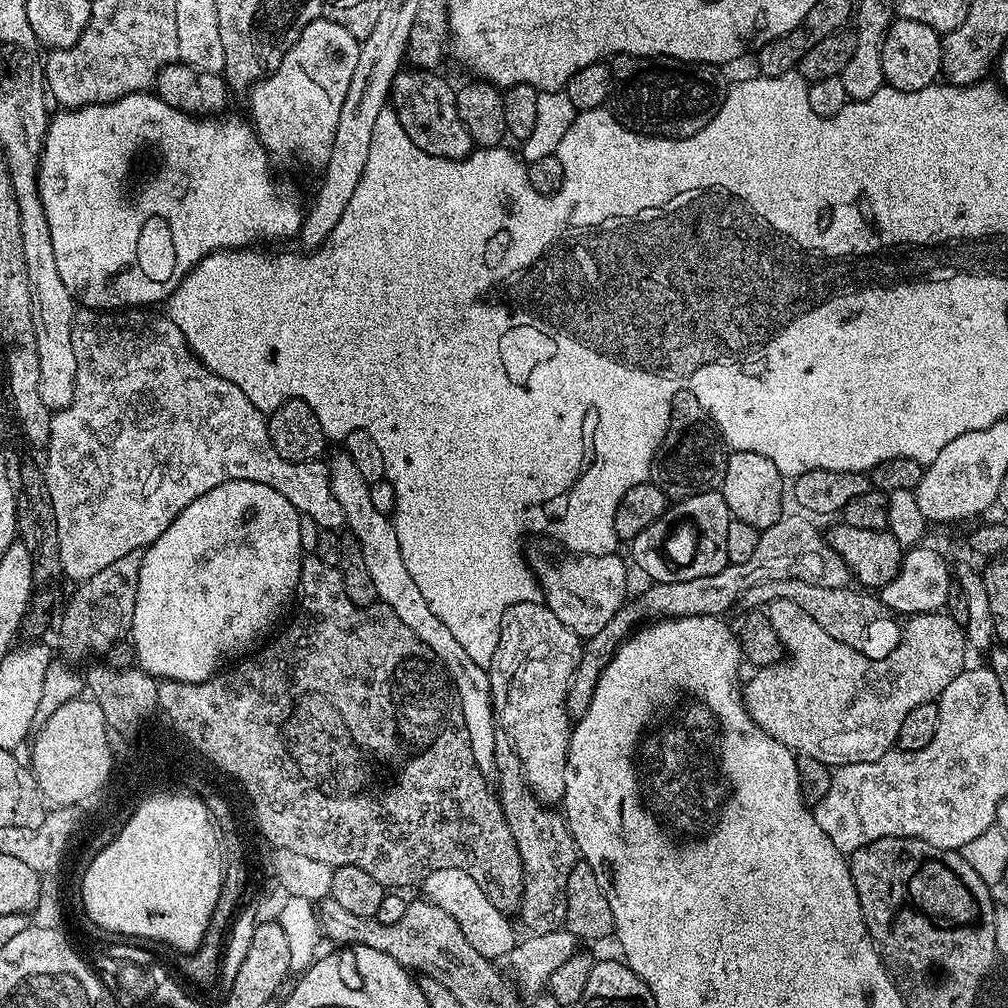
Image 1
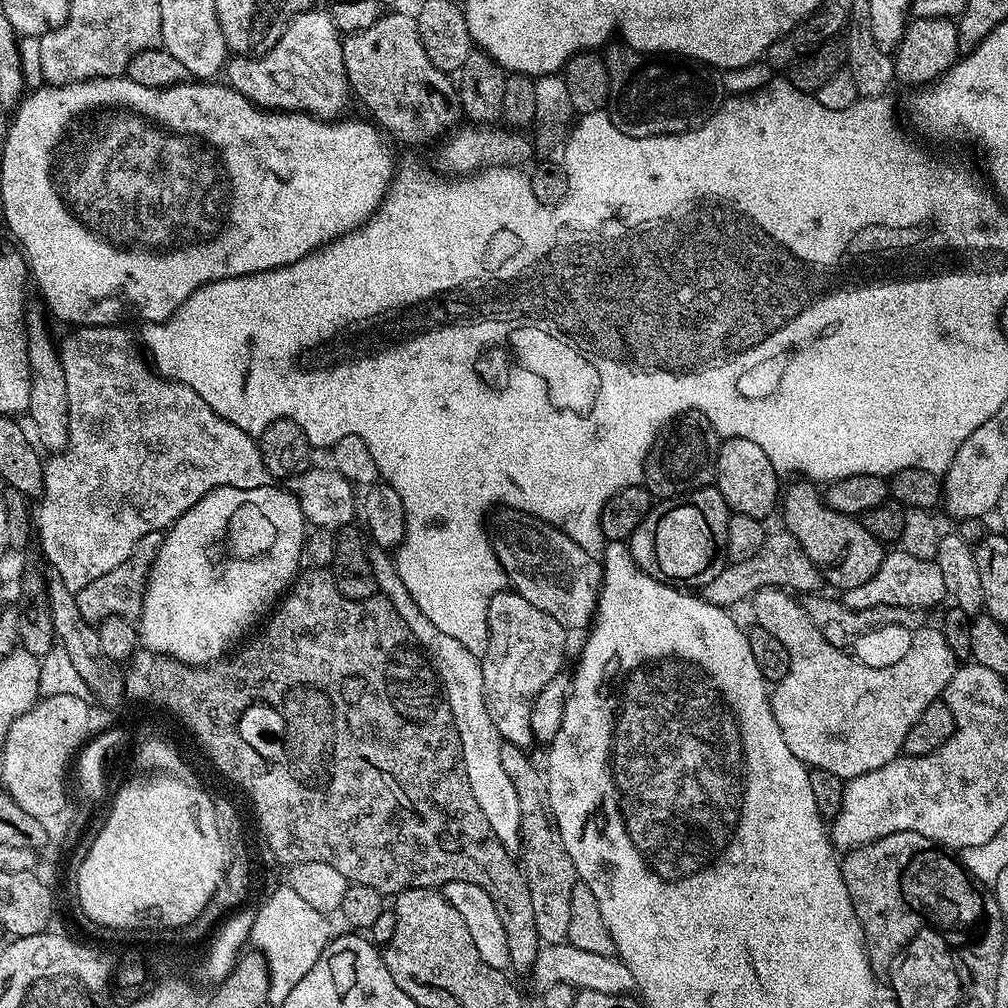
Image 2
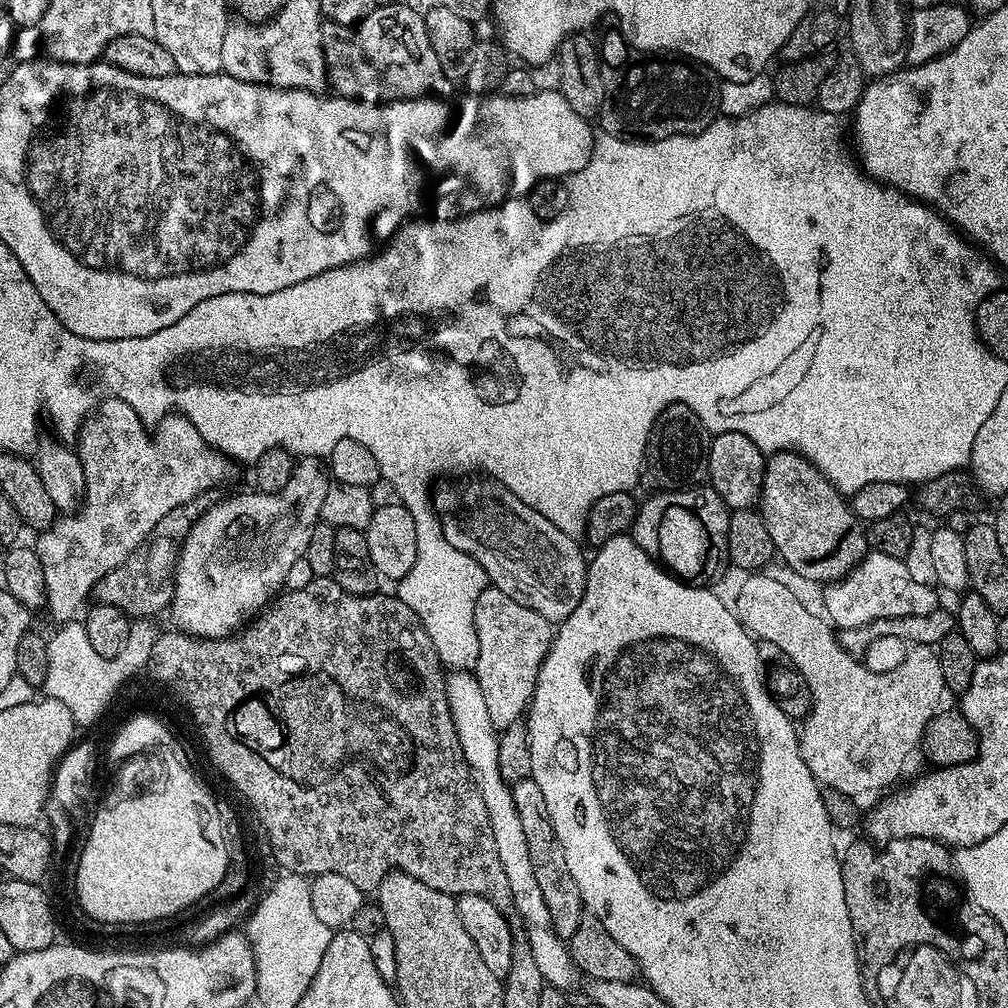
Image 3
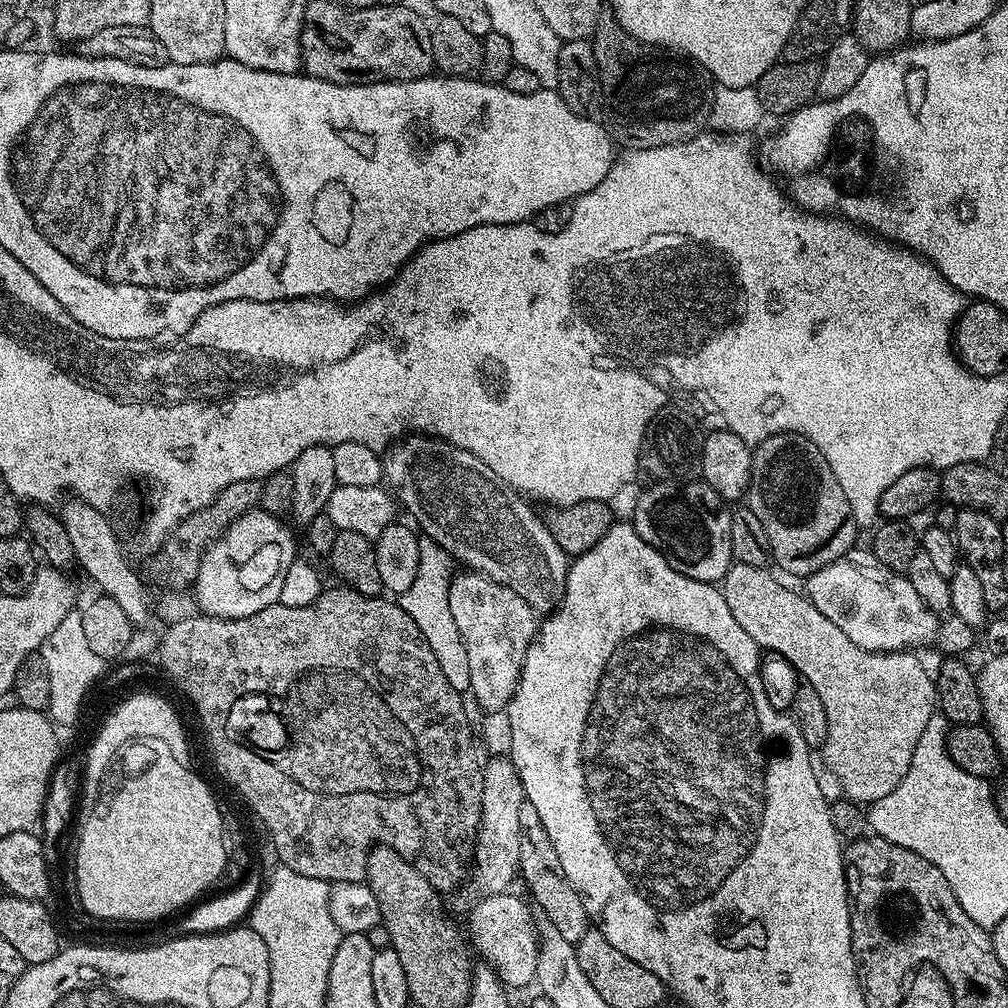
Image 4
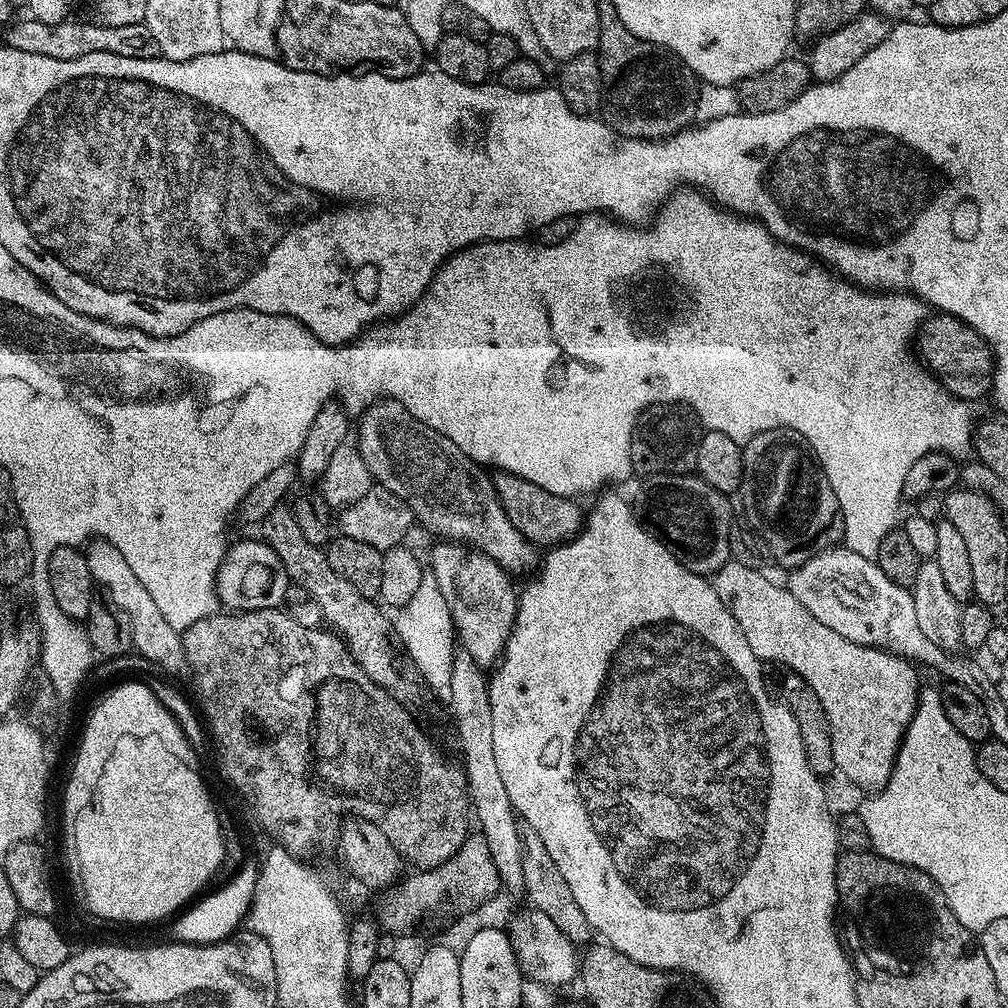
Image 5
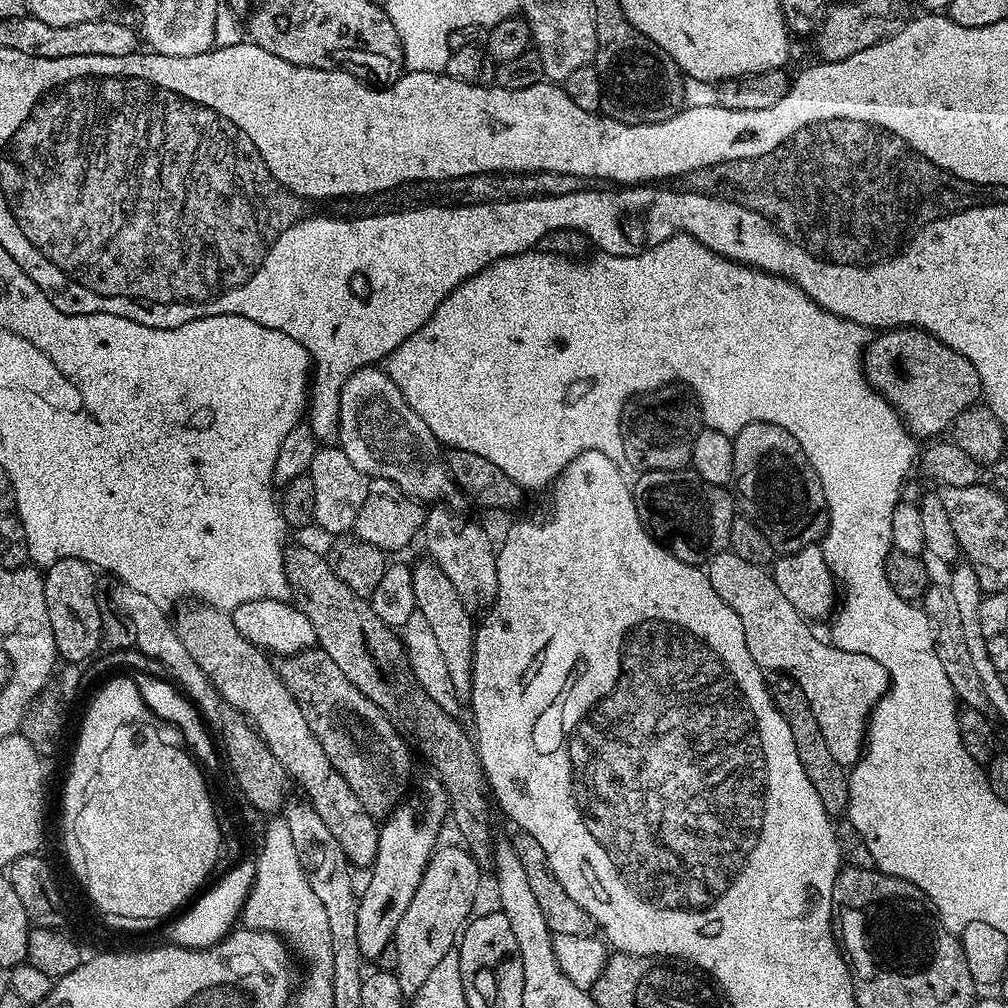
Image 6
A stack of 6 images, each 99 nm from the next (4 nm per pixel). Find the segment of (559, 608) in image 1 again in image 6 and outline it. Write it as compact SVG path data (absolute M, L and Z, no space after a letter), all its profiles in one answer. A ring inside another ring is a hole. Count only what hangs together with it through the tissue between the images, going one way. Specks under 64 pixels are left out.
M383 367L360 368L342 386L338 447L365 476L394 482L394 486L415 500L444 502L447 496L458 492L457 484L442 459L440 441L430 426L414 414L402 390Z

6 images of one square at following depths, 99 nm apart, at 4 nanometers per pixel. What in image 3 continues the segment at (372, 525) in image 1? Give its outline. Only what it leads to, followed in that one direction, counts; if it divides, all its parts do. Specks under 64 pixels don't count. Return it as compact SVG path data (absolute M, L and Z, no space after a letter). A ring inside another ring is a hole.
M452 670L446 676L446 698L450 706L450 714L454 722L454 730L458 734L458 746L462 746L462 754L466 758L466 766L472 775L478 794L482 794L482 802L486 802L486 814L490 818L490 830L494 830L494 846L498 846L498 862L502 862L502 870L506 874L506 882L510 882L510 894L515 915L520 915L523 931L528 933L530 948L534 954L534 963L542 970L542 978L549 988L569 990L576 984L578 973L568 953L568 946L560 939L550 922L550 910L546 910L546 901L542 899L542 890L538 887L538 878L534 878L534 865L530 862L530 850L526 846L526 833L522 830L522 818L518 818L518 810L514 806L511 787L506 783L499 768L500 736L494 722L490 722L490 713L486 710L486 701L482 699L482 690L478 686L475 675L468 670Z

